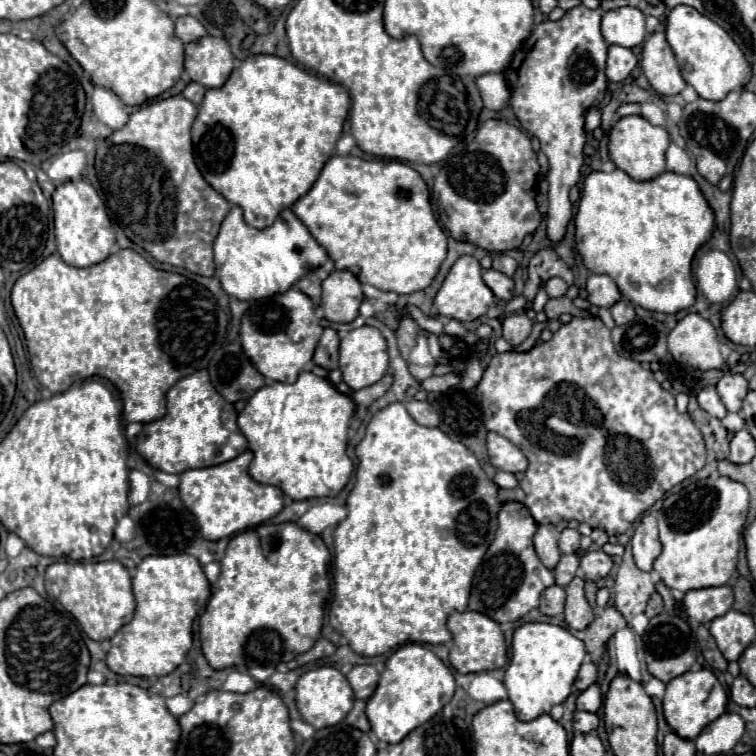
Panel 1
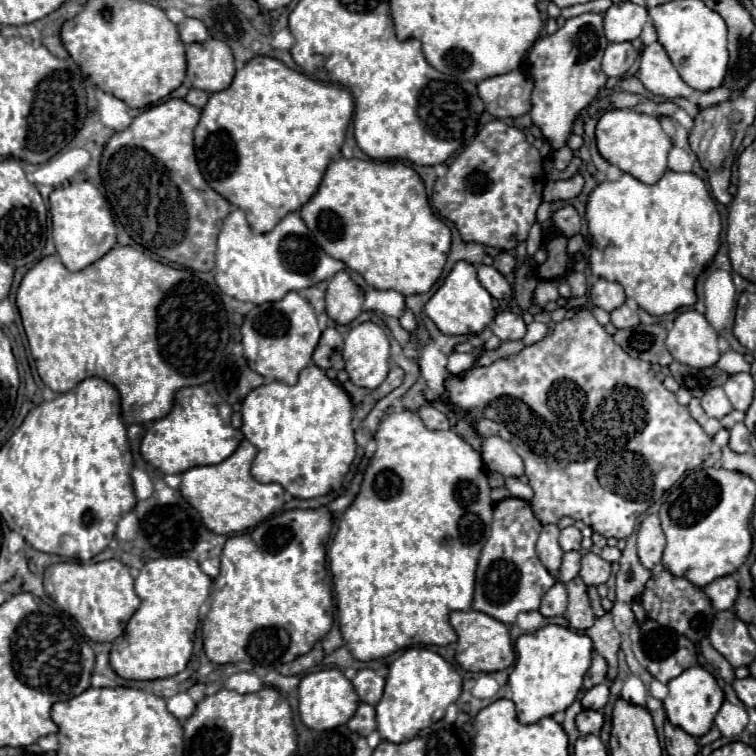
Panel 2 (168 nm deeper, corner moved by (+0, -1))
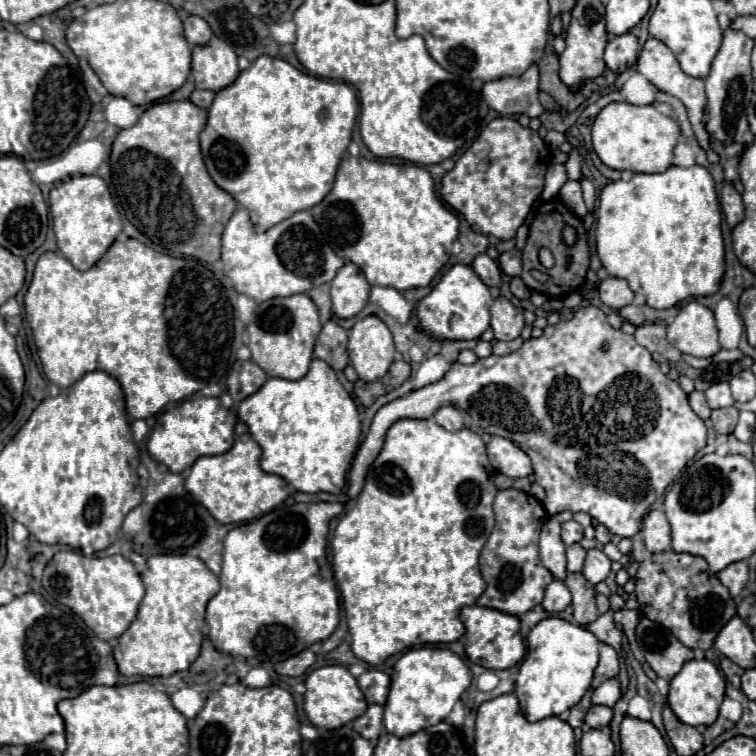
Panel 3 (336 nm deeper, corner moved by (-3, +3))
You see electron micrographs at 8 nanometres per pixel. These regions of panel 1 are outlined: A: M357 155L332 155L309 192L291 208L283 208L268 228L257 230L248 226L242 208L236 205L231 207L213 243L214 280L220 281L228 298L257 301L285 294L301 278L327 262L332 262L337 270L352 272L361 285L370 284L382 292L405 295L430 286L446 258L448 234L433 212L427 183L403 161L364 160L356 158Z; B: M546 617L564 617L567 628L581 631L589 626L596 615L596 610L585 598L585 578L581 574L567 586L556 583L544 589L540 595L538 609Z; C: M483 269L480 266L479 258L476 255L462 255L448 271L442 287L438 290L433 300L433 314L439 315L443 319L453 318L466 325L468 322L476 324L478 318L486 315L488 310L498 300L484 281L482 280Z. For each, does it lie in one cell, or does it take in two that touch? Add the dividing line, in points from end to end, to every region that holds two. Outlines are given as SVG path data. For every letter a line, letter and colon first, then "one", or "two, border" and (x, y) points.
A: two, border (291, 208), (311, 236), (328, 254), (330, 261)
B: two, border (564, 587), (565, 604), (563, 615)
C: one

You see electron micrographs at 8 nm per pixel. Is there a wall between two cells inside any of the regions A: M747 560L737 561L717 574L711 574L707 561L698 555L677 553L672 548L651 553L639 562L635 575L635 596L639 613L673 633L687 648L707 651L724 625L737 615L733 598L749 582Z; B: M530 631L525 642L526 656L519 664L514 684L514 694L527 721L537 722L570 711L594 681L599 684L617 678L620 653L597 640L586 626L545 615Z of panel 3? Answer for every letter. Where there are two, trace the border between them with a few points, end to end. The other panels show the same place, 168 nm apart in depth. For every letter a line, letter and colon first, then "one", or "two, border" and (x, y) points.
A: two, border (716, 574), (718, 579), (729, 590), (732, 598)
B: two, border (600, 642), (598, 647), (598, 663), (593, 672), (594, 680)

